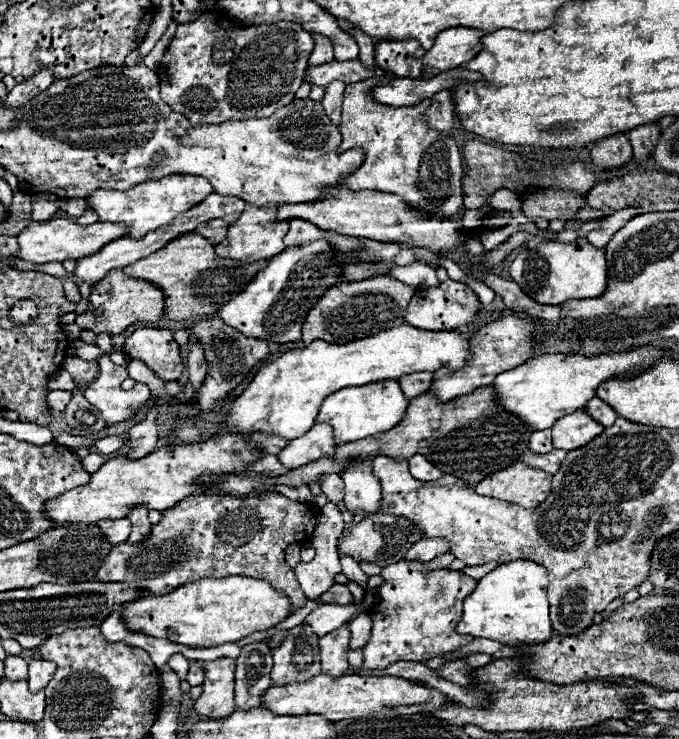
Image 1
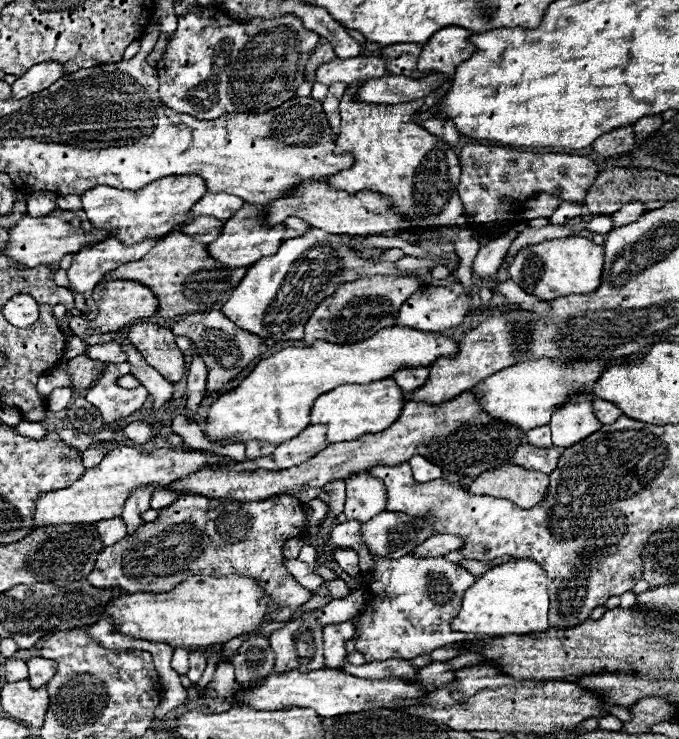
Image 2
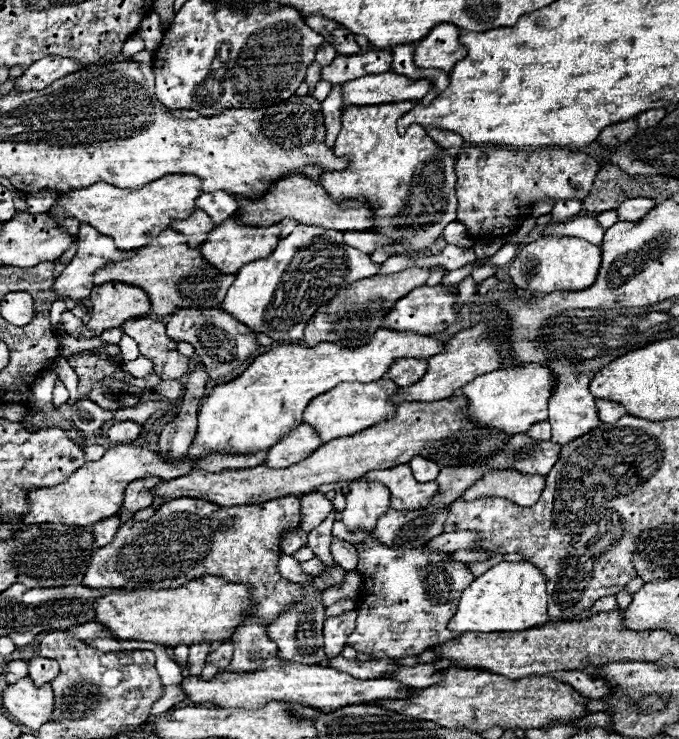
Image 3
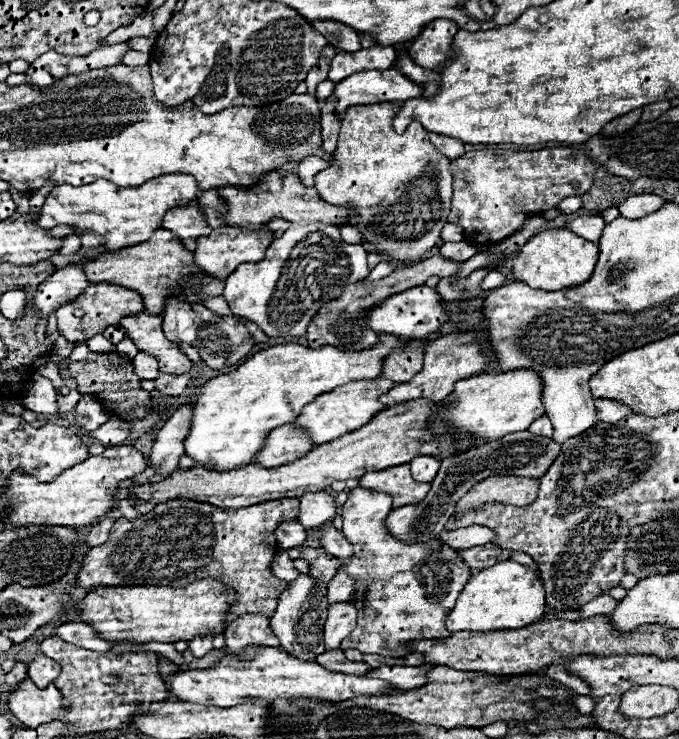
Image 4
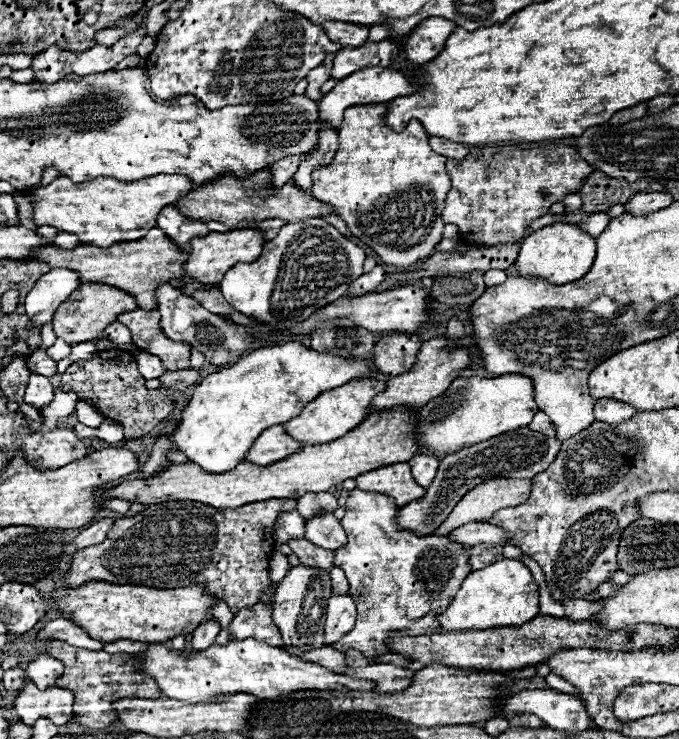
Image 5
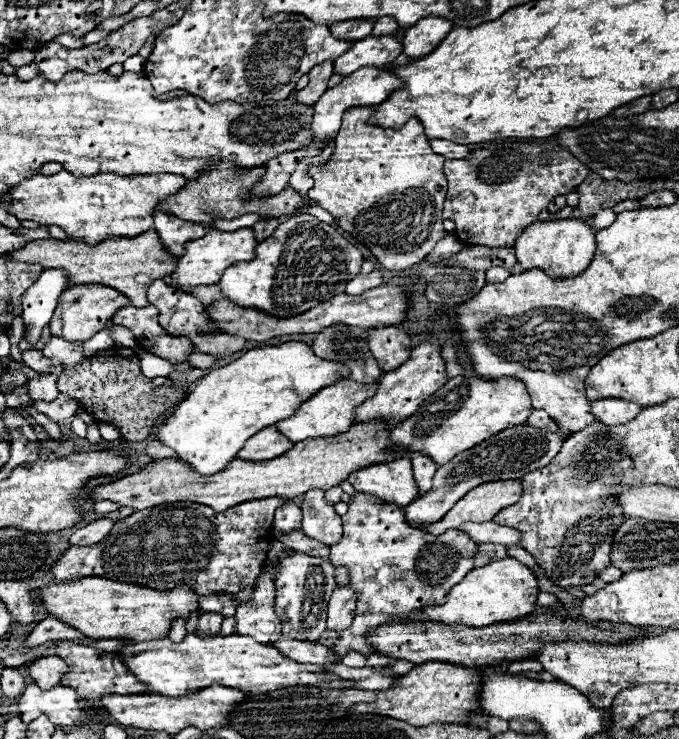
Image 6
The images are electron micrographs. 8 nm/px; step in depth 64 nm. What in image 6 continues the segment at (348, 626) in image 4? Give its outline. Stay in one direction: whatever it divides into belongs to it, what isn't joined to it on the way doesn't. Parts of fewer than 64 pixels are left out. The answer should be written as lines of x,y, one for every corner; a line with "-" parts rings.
338,586
328,602
328,630
344,630
356,614
356,592
350,586

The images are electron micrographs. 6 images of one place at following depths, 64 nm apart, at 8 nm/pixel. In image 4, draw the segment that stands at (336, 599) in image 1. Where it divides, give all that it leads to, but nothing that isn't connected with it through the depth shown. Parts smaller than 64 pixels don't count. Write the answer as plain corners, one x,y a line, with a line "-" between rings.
300,544
296,548
300,550
302,558
310,564
312,578
316,578
320,582
328,582
336,574
336,570
340,570
340,562
328,552
320,550
320,548
310,548
308,544

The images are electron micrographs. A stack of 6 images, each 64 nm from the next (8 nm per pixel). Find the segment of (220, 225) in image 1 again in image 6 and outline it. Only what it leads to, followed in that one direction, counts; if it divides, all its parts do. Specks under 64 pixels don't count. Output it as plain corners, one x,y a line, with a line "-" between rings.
154,212
154,230
158,232
162,246
172,256
178,256
178,250
182,250
186,242
198,240
200,236
206,234
204,224
186,222
176,216
170,216
166,212

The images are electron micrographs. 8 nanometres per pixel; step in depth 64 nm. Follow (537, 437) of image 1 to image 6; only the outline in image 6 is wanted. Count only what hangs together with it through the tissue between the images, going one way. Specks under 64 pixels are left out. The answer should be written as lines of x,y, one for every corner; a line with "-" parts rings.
532,410
532,414
528,416
526,420
530,426
536,426
536,428
542,428
546,432
556,432
558,430
558,424
544,412
544,410

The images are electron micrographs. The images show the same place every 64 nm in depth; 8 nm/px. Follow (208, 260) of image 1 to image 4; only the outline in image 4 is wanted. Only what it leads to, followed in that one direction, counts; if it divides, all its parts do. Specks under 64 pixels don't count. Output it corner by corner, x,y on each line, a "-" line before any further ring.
160,228
144,244
120,248
116,252
104,252
94,260
86,260
80,254
70,254
70,256
58,254
58,256
50,256
50,262
56,268
66,268
70,264
80,262
90,284
106,282
106,284
130,288
142,296
142,302
146,306
144,310
148,314
160,314
164,310
164,298
168,294
180,296
188,302
200,302
206,296
220,296
224,292
224,278
214,280
214,278
206,276
204,272
200,272
196,266
192,268
192,258
194,258
194,254
182,246
178,236

